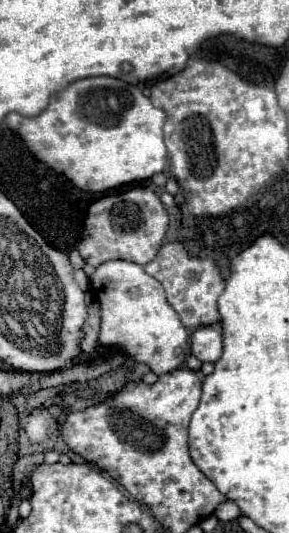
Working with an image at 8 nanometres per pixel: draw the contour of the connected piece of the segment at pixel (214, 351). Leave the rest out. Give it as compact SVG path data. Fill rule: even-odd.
M199 327L191 335L191 353L201 361L215 363L223 351L223 337L221 331L215 327Z

